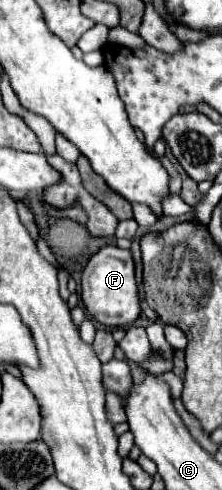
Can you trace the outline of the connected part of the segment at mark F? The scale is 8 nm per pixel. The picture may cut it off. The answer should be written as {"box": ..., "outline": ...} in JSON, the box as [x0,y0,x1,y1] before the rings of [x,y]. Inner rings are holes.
{"box":[81,245,139,327],"outline":[[[107,245],[91,255],[81,275],[81,301],[97,323],[105,327],[129,327],[139,317],[139,291],[131,251]]]}

